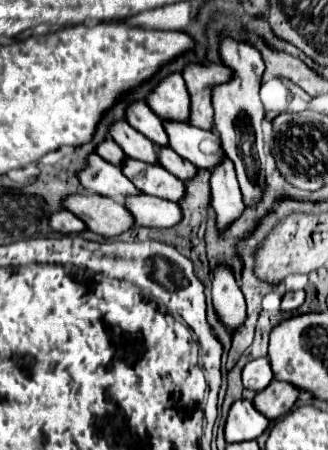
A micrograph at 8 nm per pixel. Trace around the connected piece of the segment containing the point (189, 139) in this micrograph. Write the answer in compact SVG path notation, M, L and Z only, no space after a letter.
M164 121L164 129L168 133L168 145L198 169L212 169L220 163L224 151L220 147L220 137L214 131L196 129L182 121Z

